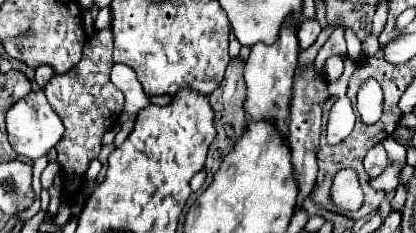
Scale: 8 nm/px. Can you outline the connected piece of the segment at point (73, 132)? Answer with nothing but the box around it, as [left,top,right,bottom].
[45,30,123,200]

